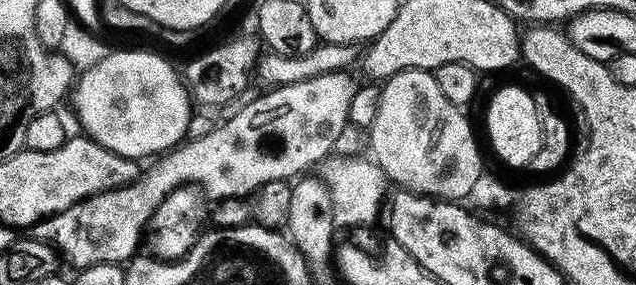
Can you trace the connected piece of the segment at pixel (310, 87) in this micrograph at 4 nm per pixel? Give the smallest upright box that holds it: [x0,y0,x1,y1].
[32,71,359,269]

